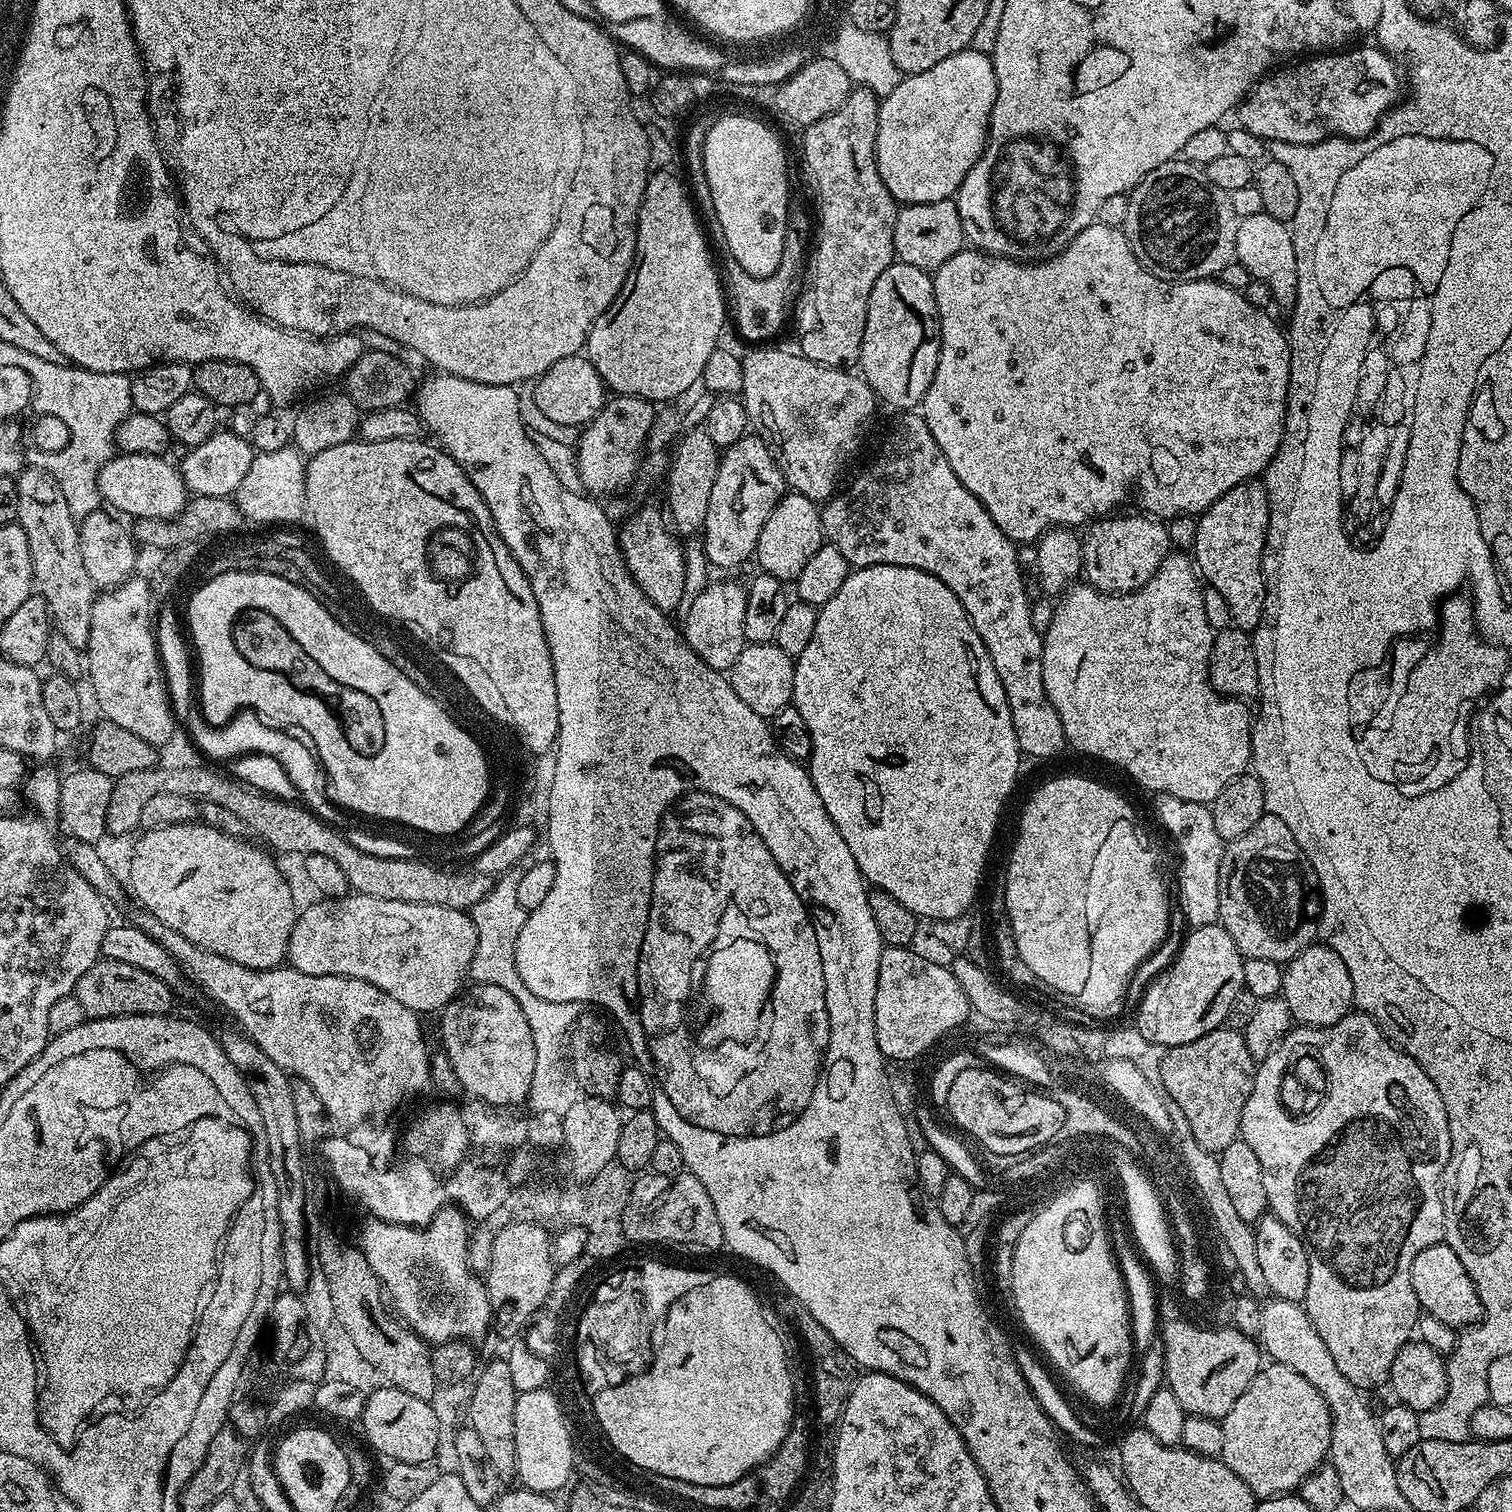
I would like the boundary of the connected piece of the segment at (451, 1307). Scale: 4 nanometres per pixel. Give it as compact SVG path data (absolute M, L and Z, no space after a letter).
M445 1206L434 1214L424 1227L391 1224L389 1221L369 1219L360 1232L358 1247L364 1253L370 1270L380 1281L393 1313L416 1335L429 1345L445 1344L451 1340L476 1342L484 1336L484 1328L491 1329L494 1321L488 1297L488 1285L468 1266L468 1237L470 1224L463 1212L455 1206Z

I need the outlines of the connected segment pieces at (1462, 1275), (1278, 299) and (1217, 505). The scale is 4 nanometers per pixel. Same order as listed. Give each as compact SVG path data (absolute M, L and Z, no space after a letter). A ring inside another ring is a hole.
M1441 1242L1426 1246L1426 1250L1414 1258L1414 1266L1410 1266L1410 1282L1421 1309L1427 1315L1438 1318L1438 1322L1446 1322L1446 1326L1464 1330L1483 1317L1484 1308L1480 1305L1480 1295L1474 1282L1470 1274L1466 1274L1466 1266L1458 1262L1458 1254L1454 1254L1448 1244Z
M1264 211L1243 217L1235 238L1235 254L1237 263L1246 267L1253 279L1266 282L1277 305L1280 303L1286 308L1295 303L1299 270L1291 229L1287 223L1278 221Z
M1253 478L1234 486L1234 490L1226 490L1218 502L1214 502L1205 512L1200 513L1196 525L1198 538L1194 549L1194 563L1209 588L1218 590L1226 607L1230 610L1230 618L1235 627L1252 634L1259 626L1264 609L1264 539L1268 536L1268 492L1259 479Z

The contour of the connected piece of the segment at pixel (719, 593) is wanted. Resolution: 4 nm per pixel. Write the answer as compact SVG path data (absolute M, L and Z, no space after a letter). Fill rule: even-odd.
M713 579L698 594L694 606L690 606L690 614L682 617L684 641L715 672L727 673L738 662L738 654L742 654L744 631L746 630L746 608L749 589L736 580Z

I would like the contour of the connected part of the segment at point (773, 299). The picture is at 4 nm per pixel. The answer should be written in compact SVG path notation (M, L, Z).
M721 235L715 237L714 256L718 261L719 271L722 273L722 284L726 289L726 308L730 313L730 320L736 323L736 328L745 336L748 342L772 342L776 335L788 324L790 317L784 313L784 304L788 298L788 254L786 260L769 276L755 276L746 274L738 262L734 262L734 254L730 254L730 246L726 246L726 238Z

